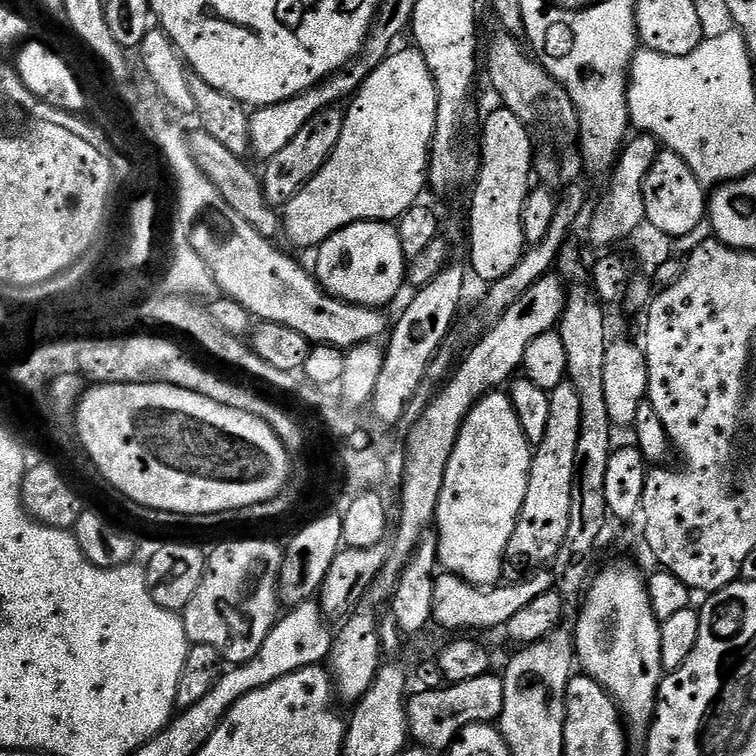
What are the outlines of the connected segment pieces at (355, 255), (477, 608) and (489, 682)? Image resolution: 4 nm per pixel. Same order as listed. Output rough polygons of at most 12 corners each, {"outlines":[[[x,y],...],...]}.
{"outlines":[[[363,220],[320,245],[329,296],[383,309],[406,284],[400,235]],[[441,571],[432,620],[448,632],[503,629],[553,591],[551,571],[481,586]],[[502,676],[423,689],[409,737],[449,751],[468,725],[499,721]]]}

